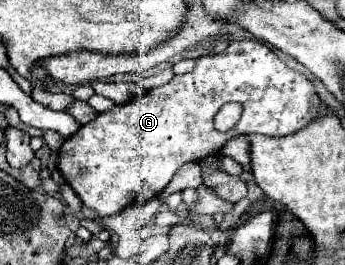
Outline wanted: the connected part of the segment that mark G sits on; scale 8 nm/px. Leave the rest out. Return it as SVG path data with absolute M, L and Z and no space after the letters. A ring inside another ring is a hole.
M237 39L221 53L205 53L199 57L197 67L183 75L173 77L171 83L157 87L125 105L115 105L113 109L97 115L91 123L83 125L75 135L65 139L57 155L57 169L63 175L65 183L79 195L85 207L99 213L101 219L111 217L127 209L129 205L145 203L157 197L179 171L181 165L191 161L201 161L207 155L217 153L231 137L235 135L289 135L299 131L311 121L319 109L319 97L313 85L289 65L285 65L267 45L255 39ZM237 101L243 105L243 115L231 131L217 131L213 127L213 117L217 111L229 103Z

